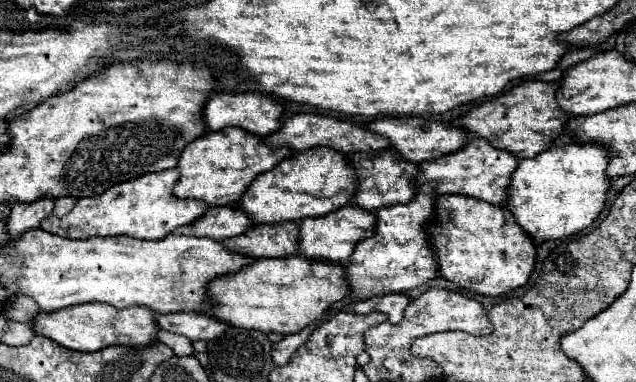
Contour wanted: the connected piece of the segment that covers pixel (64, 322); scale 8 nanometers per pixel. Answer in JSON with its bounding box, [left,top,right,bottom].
[34,304,158,352]

